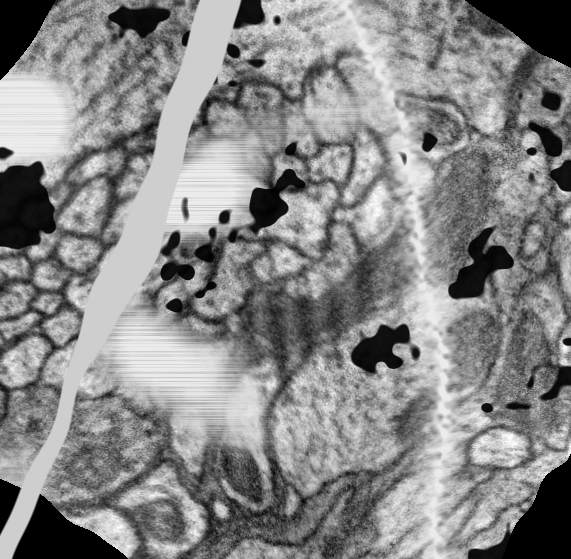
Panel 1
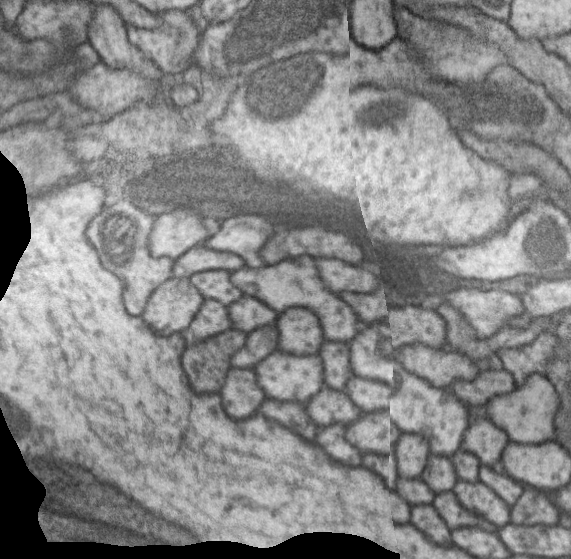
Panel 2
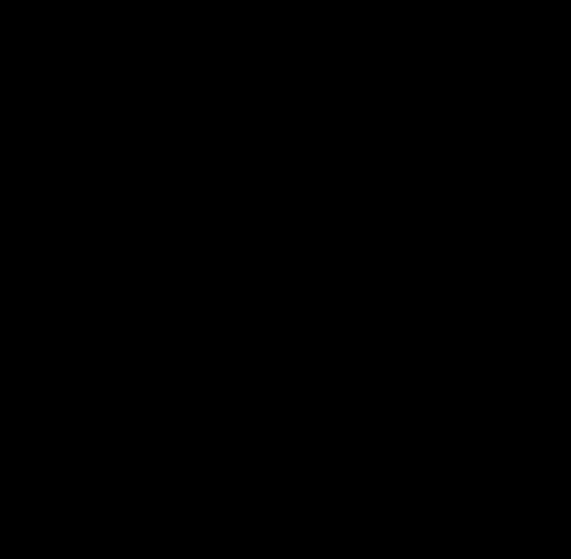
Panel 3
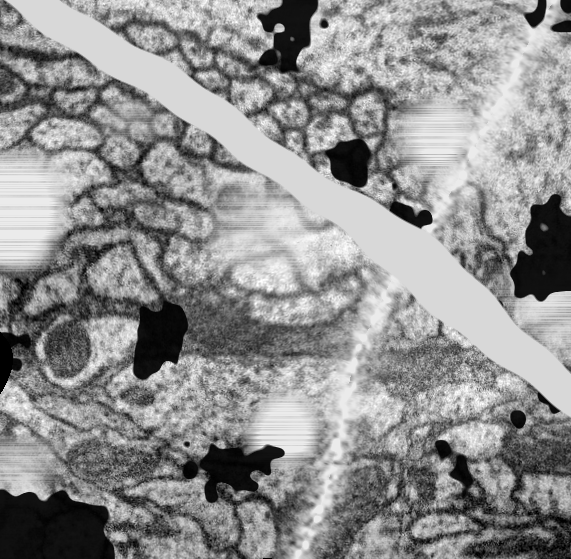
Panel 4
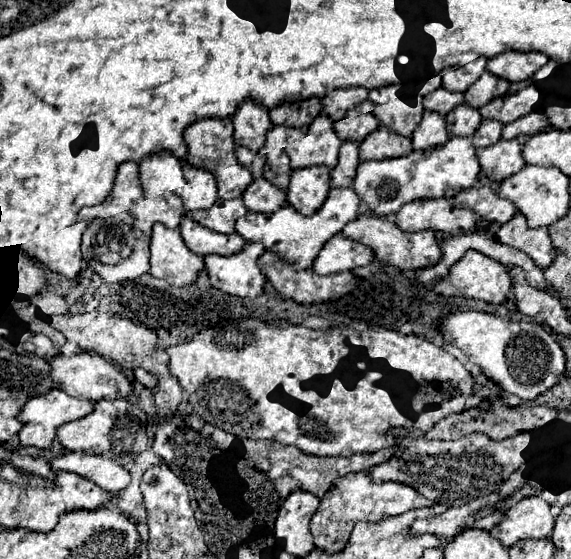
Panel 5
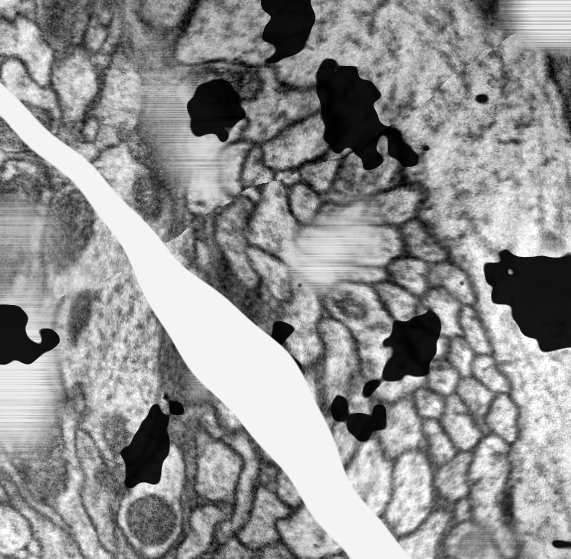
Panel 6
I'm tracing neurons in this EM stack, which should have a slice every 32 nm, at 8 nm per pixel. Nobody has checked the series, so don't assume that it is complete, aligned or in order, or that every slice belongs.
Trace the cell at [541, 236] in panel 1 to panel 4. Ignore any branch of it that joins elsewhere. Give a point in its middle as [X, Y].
[423, 432]

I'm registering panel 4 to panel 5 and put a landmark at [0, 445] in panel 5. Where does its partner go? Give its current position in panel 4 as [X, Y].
[534, 518]

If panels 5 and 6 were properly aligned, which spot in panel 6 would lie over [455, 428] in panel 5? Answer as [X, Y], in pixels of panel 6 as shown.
[85, 452]

